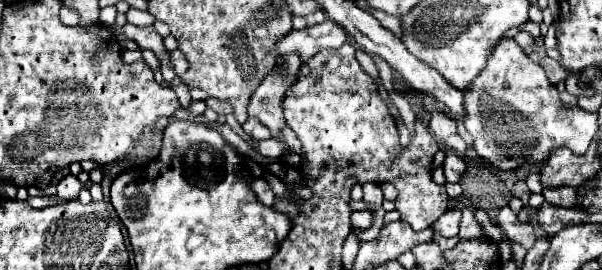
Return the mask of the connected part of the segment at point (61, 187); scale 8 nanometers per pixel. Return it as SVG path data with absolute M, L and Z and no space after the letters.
M65 176L59 184L57 184L57 196L65 198L65 200L73 200L77 198L81 190L81 182L75 176Z

